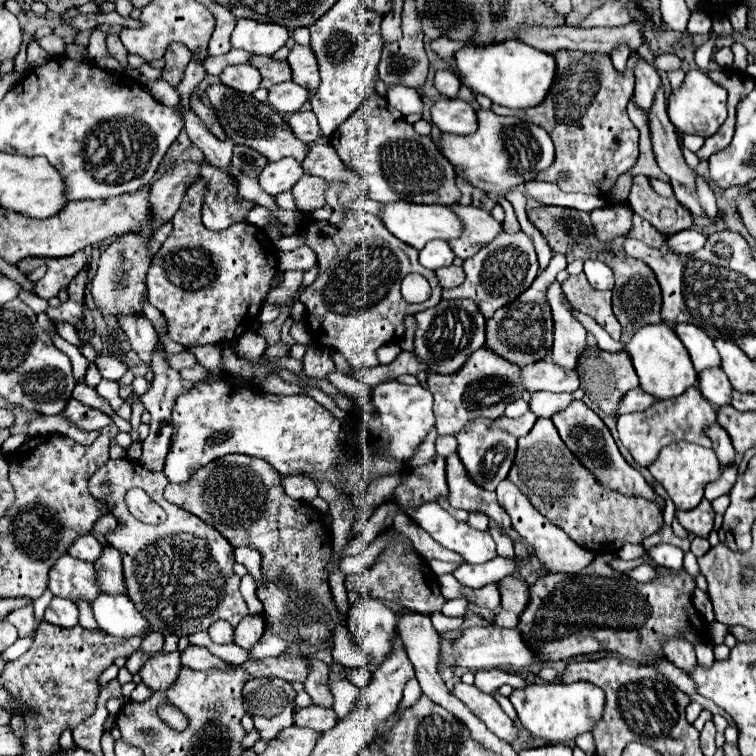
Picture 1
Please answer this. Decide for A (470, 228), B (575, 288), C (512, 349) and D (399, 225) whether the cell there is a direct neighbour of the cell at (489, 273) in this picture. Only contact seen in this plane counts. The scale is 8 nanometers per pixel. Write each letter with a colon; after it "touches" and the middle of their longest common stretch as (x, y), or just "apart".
A: touches (483, 247)
B: apart
C: touches (514, 299)
D: apart

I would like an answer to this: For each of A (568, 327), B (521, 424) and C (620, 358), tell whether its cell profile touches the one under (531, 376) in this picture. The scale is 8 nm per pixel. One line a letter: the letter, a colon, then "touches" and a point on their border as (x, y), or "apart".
A: touches (559, 364)
B: apart
C: touches (578, 376)

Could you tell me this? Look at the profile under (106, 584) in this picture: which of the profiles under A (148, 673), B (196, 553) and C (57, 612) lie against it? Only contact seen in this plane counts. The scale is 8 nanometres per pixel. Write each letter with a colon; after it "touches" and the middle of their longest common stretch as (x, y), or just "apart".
A: apart
B: touches (122, 566)
C: apart

